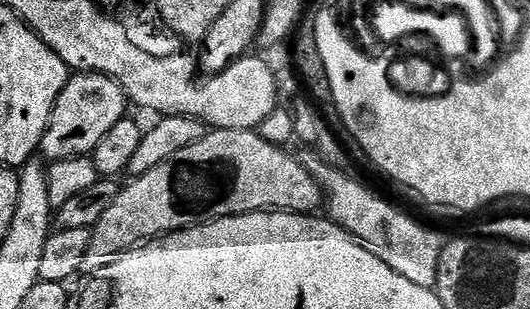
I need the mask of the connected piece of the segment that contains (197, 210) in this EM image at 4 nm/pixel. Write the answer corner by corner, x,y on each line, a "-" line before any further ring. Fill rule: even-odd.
212,128
210,131
204,132
201,139
197,139
197,143
189,143
189,147
181,147
181,151
177,151
177,155
169,155
169,159
165,159
165,163
157,163
157,167
153,167
153,171
145,171
145,175
128,180
128,185
124,184
120,188
119,194
113,199
113,203
109,203
109,209
105,211
105,215
101,215
101,219
97,219
97,223
91,229
91,248
92,254
103,257
102,259
110,259
117,253
124,253
127,249
134,249
140,243
146,243
152,239
158,239
166,234
176,232
180,229
186,229
192,225
201,225
209,221
214,221
216,217
235,217
238,213
262,213
264,211
286,211
289,213
306,213
314,214
315,209
324,204
323,188
311,178
311,172
303,166
302,160
298,156
287,153
286,148
269,143
262,137
259,132
254,129
217,129

